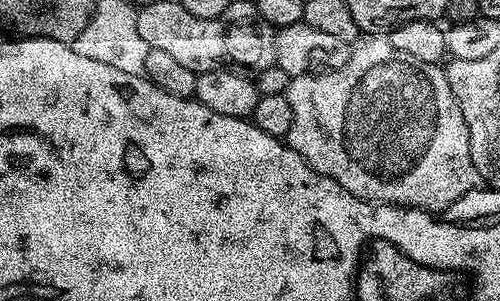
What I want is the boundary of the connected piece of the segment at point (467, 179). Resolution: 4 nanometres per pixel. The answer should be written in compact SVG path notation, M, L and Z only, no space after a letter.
M365 36L350 49L347 64L334 70L300 74L284 93L291 104L291 128L287 144L317 174L347 188L351 196L383 206L425 210L434 216L448 212L467 192L482 185L471 160L471 144L463 112L438 64L411 60L396 50L388 37Z

